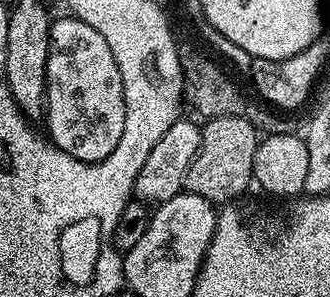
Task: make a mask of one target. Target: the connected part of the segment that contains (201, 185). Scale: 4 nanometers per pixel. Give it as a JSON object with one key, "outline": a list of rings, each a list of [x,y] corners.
{"outline":[[[248,116],[208,118],[201,131],[201,146],[185,176],[184,188],[195,195],[203,195],[203,199],[214,203],[233,203],[248,185],[254,184],[253,164],[255,151],[259,144],[259,132],[248,121]]]}

